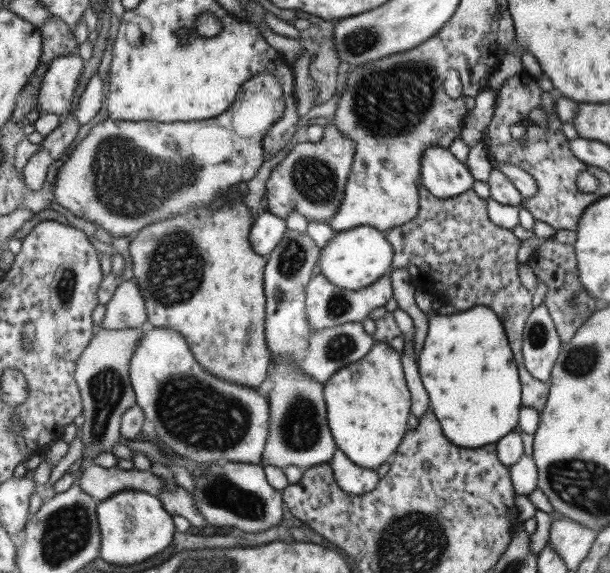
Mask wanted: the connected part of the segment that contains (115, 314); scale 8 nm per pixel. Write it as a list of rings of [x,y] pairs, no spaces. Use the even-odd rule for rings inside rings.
[[[122,280],[115,288],[111,300],[105,305],[106,312],[99,325],[103,329],[125,329],[146,327],[146,309],[143,303],[143,297],[139,293],[138,285],[130,280]]]

